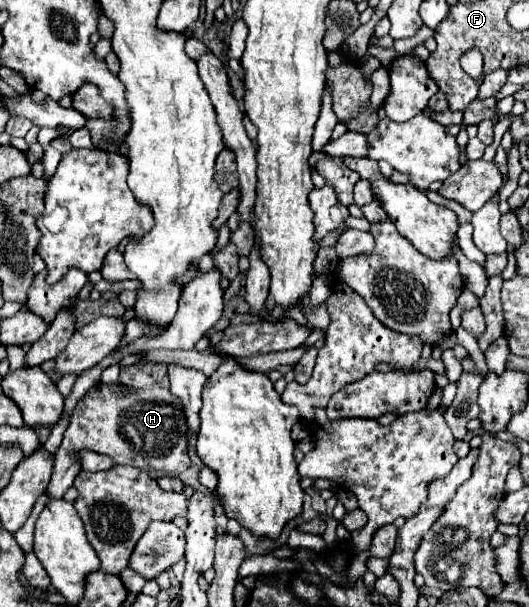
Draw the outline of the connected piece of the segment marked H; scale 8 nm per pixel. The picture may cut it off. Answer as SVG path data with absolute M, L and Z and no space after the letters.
M139 361L129 367L121 367L121 383L131 387L129 395L121 395L115 389L97 383L75 405L63 443L55 453L55 469L47 487L49 501L63 499L65 491L73 485L81 471L75 453L81 449L109 455L117 465L133 465L145 471L157 469L171 477L183 473L191 465L185 441L187 423L181 401L177 401L169 391L167 365Z

